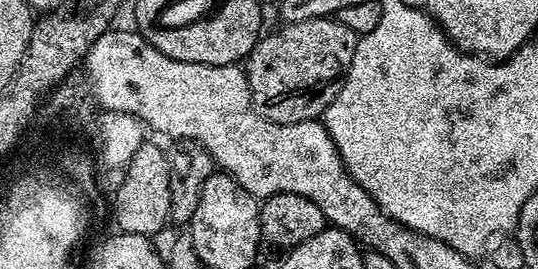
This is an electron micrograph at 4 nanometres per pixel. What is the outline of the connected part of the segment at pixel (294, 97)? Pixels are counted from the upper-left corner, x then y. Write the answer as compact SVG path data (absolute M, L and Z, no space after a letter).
M328 16L281 27L279 32L267 31L244 61L254 108L277 124L317 120L340 94L359 37Z

